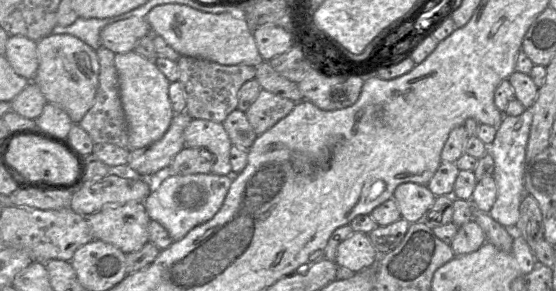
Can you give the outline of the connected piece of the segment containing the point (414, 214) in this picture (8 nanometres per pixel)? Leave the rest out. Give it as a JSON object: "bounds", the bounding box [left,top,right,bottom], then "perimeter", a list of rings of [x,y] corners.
{"bounds":[394,182,436,223],"perimeter":[[[412,182],[400,184],[394,191],[401,216],[409,223],[421,221],[436,197],[427,185]]]}

